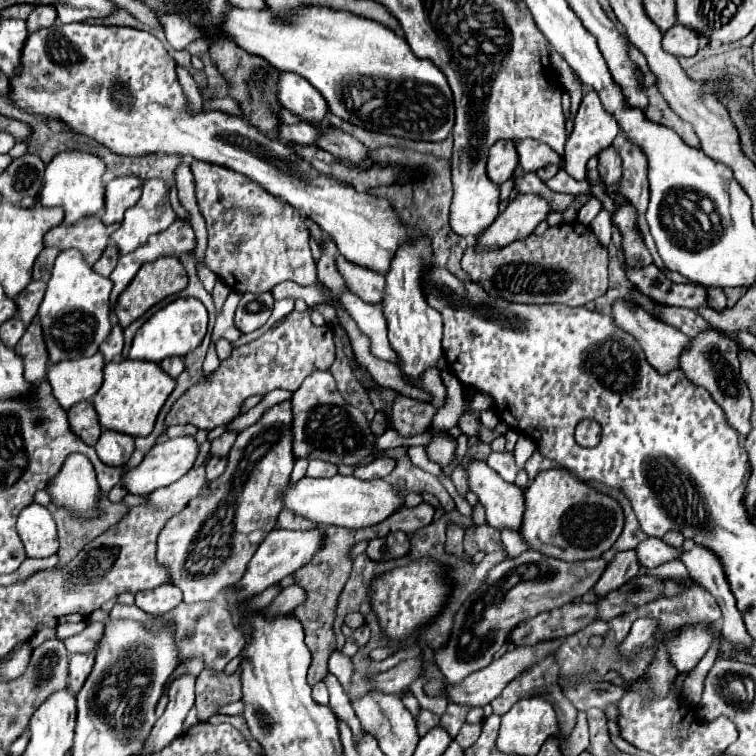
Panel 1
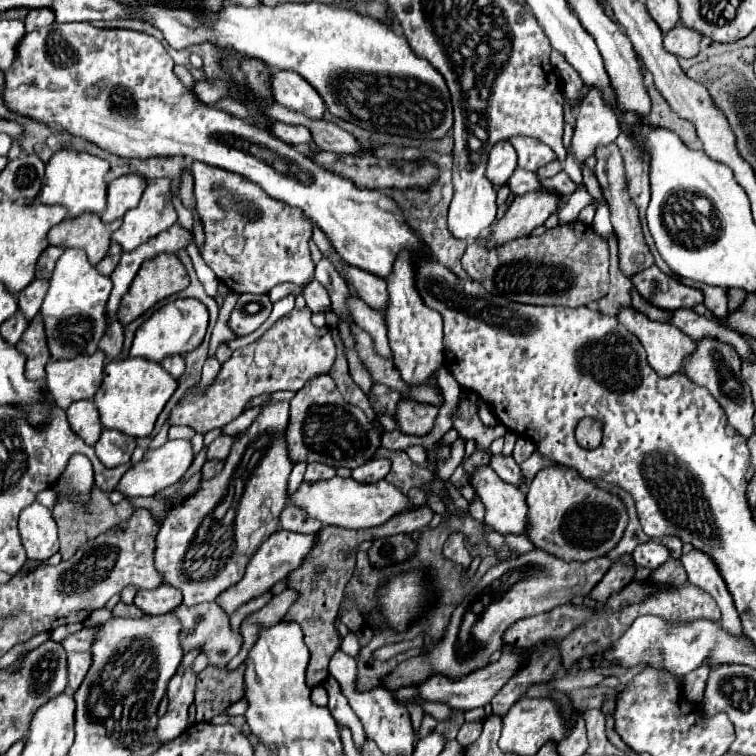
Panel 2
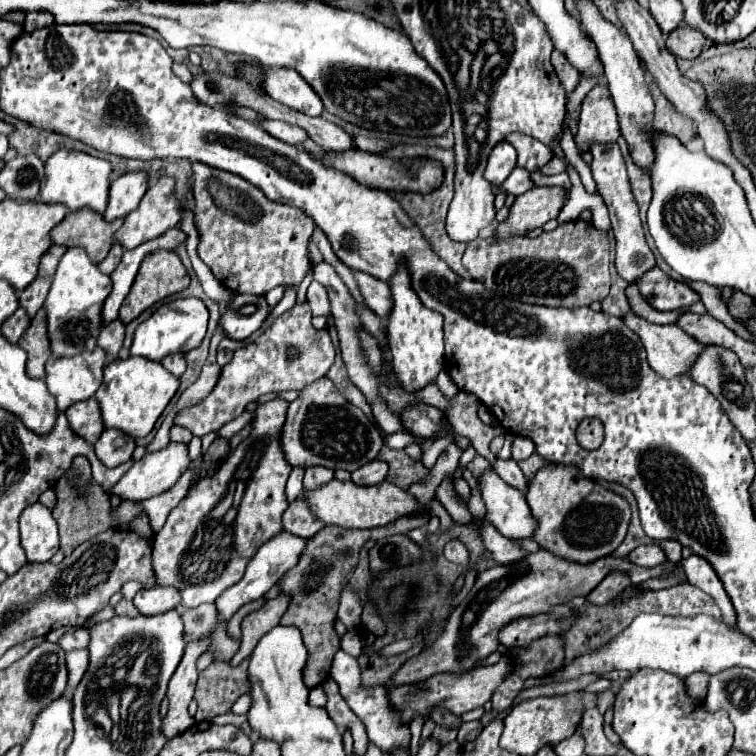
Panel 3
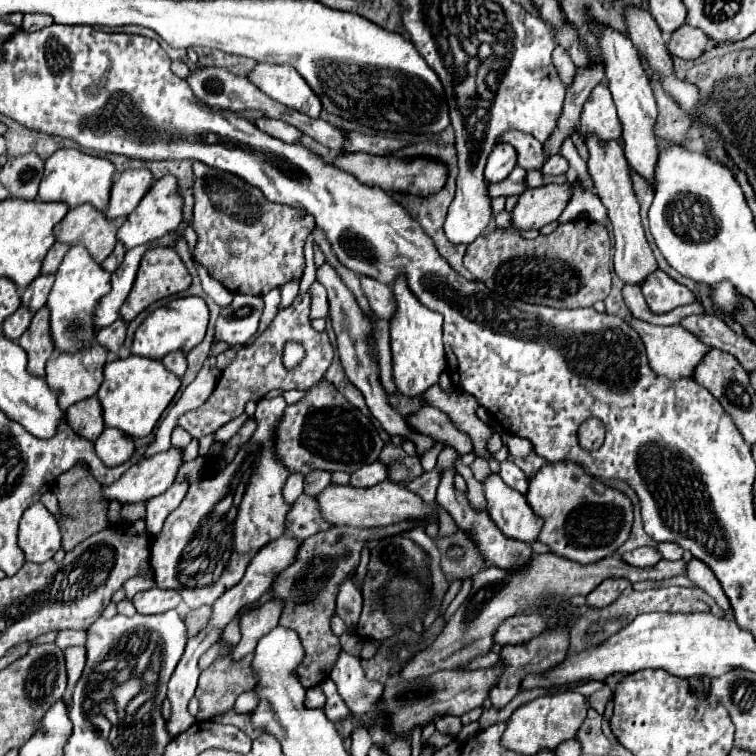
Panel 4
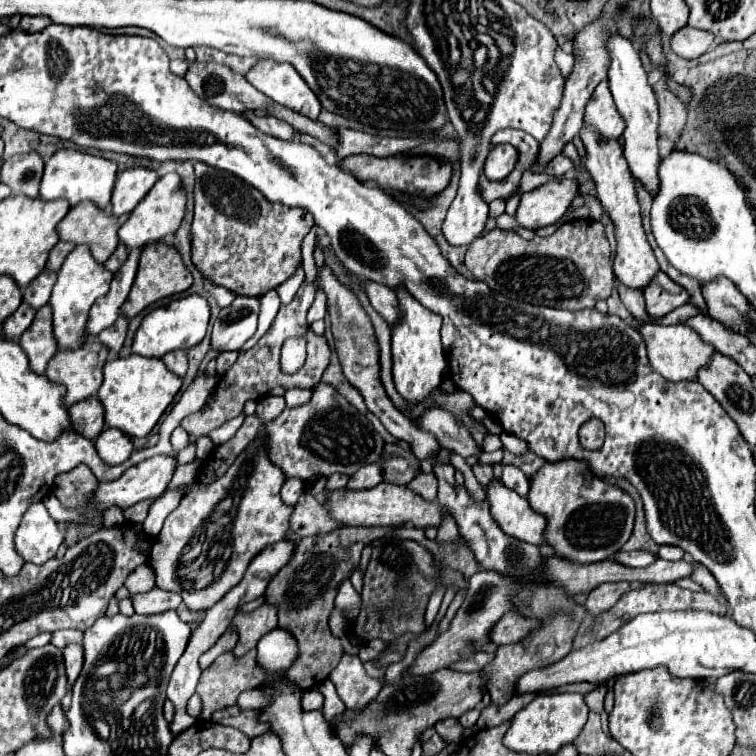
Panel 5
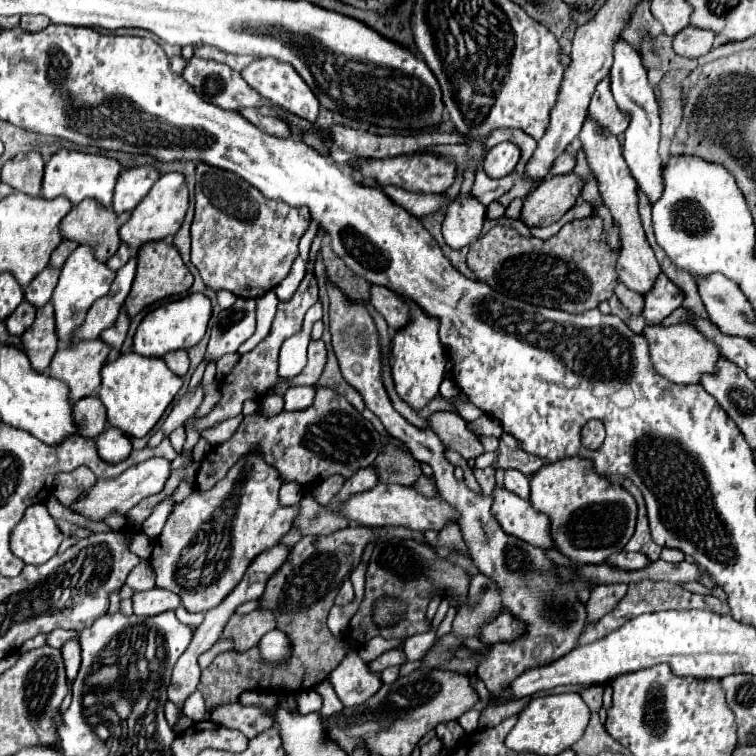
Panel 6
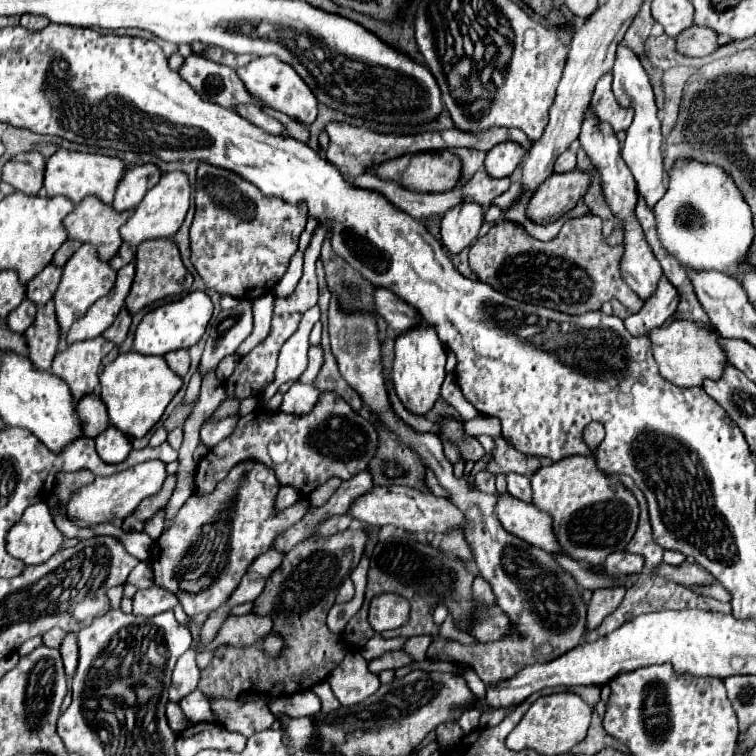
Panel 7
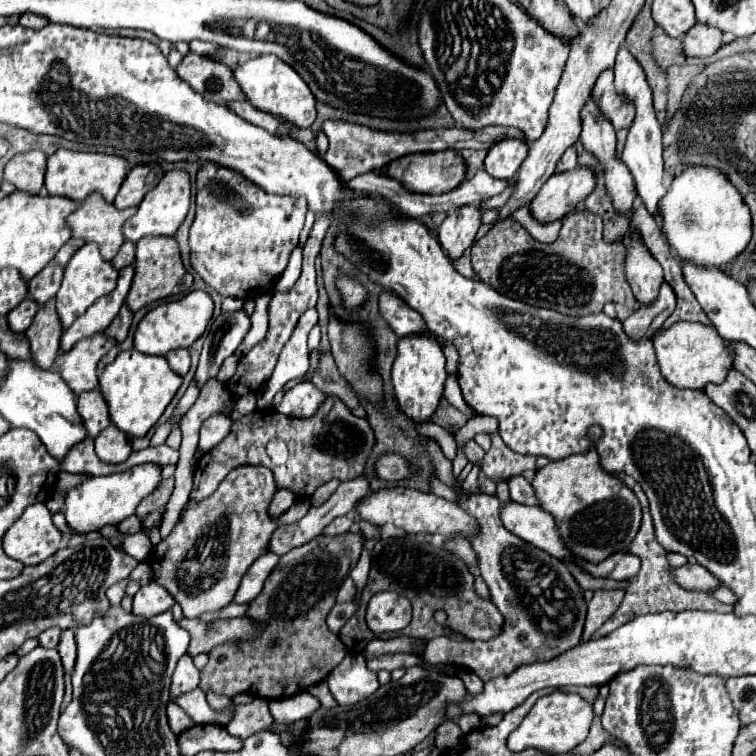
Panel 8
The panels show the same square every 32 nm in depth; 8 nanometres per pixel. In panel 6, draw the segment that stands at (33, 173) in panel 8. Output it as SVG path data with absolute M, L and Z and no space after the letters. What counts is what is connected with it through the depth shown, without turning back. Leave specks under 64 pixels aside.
M38 152L14 156L2 166L2 182L28 196L40 194L42 174L44 174L44 160Z

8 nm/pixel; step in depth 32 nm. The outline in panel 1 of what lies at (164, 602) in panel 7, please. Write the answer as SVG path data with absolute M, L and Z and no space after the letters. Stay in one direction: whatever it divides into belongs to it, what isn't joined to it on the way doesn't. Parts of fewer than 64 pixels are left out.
M170 582L152 590L142 590L136 594L136 606L142 608L148 614L166 614L172 608L176 608L182 602L182 594L178 586L172 586Z

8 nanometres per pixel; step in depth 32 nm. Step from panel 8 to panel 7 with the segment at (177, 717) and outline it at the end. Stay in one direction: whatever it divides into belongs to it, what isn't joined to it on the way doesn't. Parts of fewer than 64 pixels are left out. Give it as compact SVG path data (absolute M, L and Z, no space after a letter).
M168 702L168 704L166 704L166 718L168 718L170 728L172 728L176 734L182 732L182 730L188 726L182 708L180 708L178 704L174 704L174 702Z

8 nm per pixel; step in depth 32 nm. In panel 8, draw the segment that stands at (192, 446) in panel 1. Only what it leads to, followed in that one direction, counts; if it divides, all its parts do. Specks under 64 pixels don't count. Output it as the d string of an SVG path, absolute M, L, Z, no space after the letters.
M156 464L134 466L132 470L120 472L120 474L96 476L92 480L68 490L66 506L64 506L66 522L78 534L98 530L106 524L118 524L136 512L136 506L140 504L140 500L146 498L148 494L152 494L160 486L160 480L162 480L162 466L156 466Z

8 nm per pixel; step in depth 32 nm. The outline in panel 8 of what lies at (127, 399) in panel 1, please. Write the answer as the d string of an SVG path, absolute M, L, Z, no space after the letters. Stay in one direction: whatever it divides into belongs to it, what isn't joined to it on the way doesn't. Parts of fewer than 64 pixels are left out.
M138 350L120 352L100 376L100 390L104 400L108 402L112 424L132 438L144 436L160 420L180 384L182 376L176 376L170 370L164 356L146 356Z

